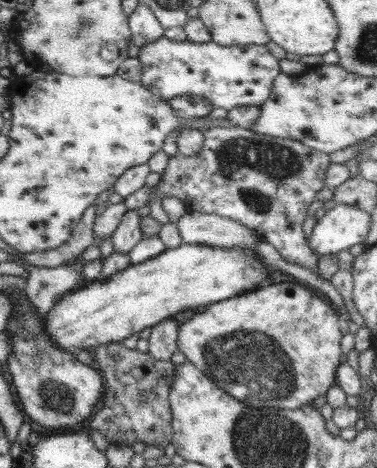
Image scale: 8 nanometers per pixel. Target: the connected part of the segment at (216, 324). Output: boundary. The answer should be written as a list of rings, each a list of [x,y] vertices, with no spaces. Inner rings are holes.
[[[288,282],[232,297],[208,305],[206,312],[195,314],[180,325],[176,344],[186,356],[186,361],[194,364],[221,390],[254,412],[300,408],[311,404],[318,396],[326,395],[336,383],[336,372],[342,356],[340,342],[344,335],[339,327],[339,316],[334,314],[331,306],[307,288]]]

